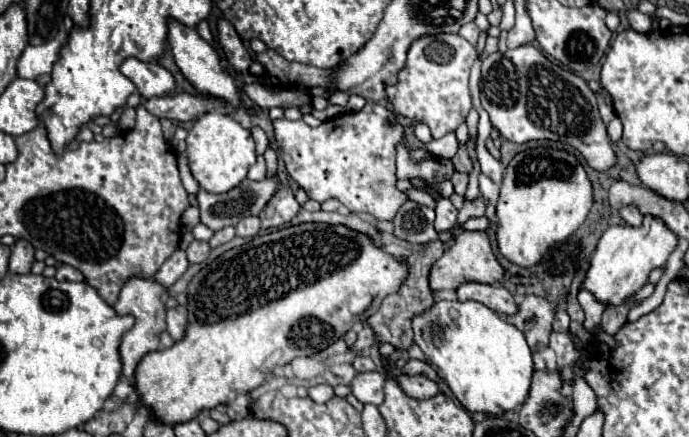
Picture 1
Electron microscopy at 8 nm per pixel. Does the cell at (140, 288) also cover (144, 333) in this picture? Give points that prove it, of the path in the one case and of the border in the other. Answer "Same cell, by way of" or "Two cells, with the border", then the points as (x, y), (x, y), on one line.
Same cell, by way of (152, 317)

